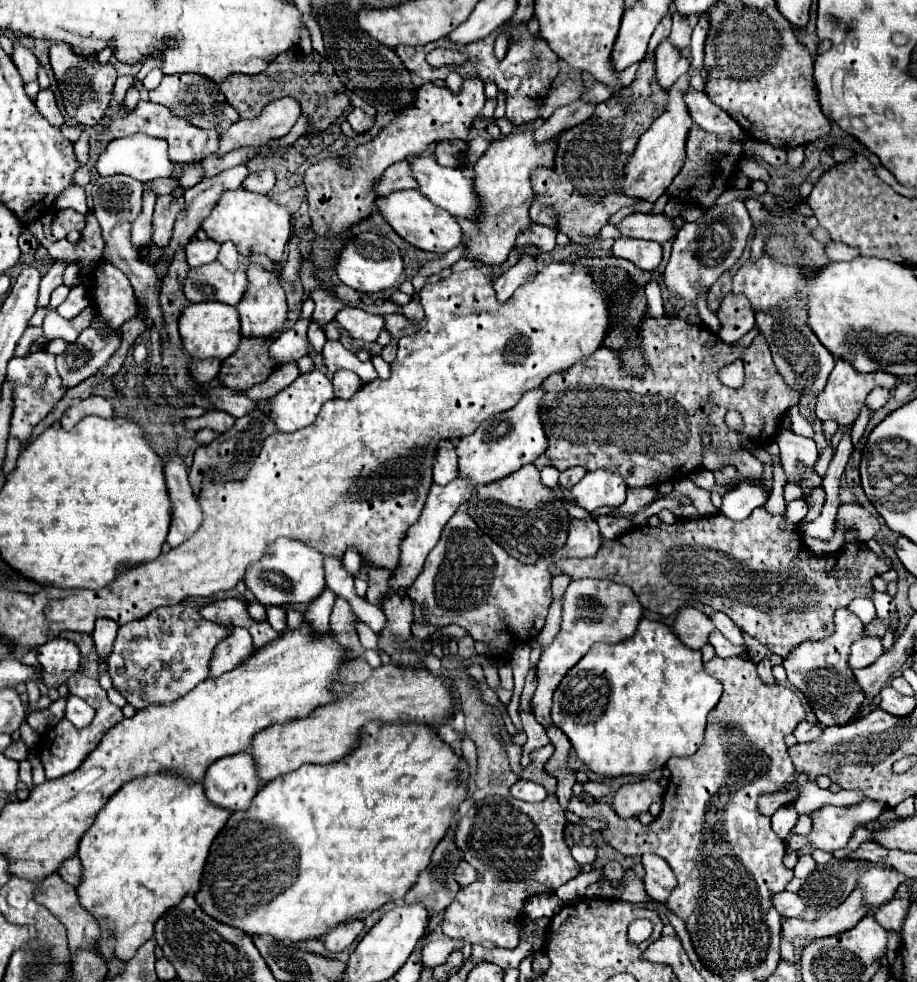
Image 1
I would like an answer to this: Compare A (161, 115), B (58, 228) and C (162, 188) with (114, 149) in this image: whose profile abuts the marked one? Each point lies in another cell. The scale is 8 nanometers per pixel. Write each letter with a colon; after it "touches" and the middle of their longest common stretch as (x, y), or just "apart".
A: touches (151, 135)
B: apart
C: touches (159, 177)

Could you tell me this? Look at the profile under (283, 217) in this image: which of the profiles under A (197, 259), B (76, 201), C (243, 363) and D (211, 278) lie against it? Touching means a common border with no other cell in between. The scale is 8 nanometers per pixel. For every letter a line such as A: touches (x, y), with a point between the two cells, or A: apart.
A: touches (214, 240)
B: apart
C: apart
D: touches (262, 254)

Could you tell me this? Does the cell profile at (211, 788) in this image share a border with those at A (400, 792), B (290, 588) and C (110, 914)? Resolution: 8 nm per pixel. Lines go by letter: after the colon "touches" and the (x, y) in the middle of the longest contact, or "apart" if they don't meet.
A: touches (251, 802)
B: apart
C: touches (213, 802)

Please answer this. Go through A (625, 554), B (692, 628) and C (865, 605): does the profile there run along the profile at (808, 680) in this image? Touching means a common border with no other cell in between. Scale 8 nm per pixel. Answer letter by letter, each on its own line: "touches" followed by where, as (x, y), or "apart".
A: touches (818, 639)
B: apart
C: touches (856, 616)

